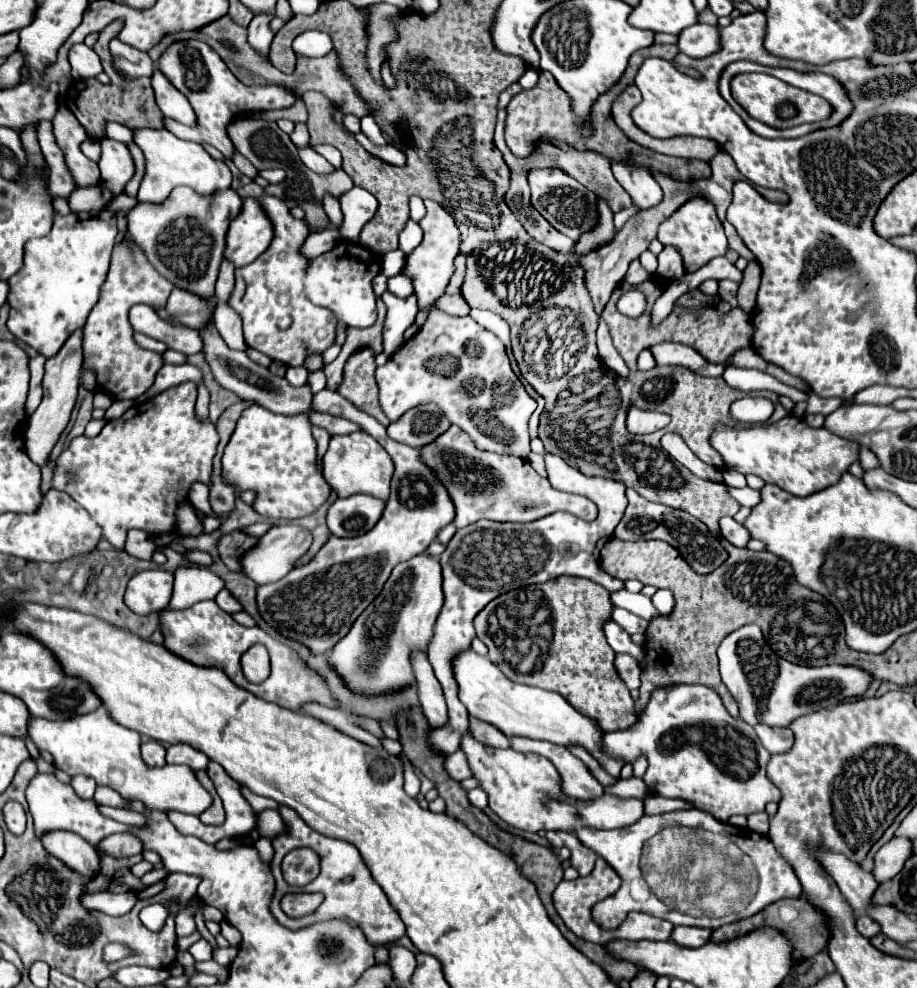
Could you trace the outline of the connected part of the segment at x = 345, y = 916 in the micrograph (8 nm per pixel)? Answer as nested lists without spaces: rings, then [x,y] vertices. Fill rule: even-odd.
[[[280,806],[278,808],[284,824],[286,824],[286,832],[278,834],[272,840],[274,846],[274,858],[270,862],[272,874],[276,878],[276,890],[274,890],[274,898],[270,902],[270,912],[274,914],[274,918],[290,928],[290,930],[298,930],[304,928],[308,924],[314,922],[322,922],[322,920],[330,920],[330,918],[340,918],[340,920],[350,920],[356,926],[360,926],[366,934],[366,938],[378,946],[378,944],[392,944],[396,940],[400,940],[406,932],[404,932],[404,922],[400,920],[398,912],[392,908],[388,896],[384,894],[384,890],[374,882],[370,870],[366,868],[366,864],[360,858],[360,852],[356,850],[356,846],[352,846],[350,842],[344,840],[336,840],[330,836],[324,836],[316,830],[312,830],[294,810],[290,810],[288,806]],[[296,848],[312,848],[318,856],[320,856],[320,874],[318,878],[314,878],[310,884],[298,888],[298,886],[280,886],[280,862],[282,858]],[[288,892],[320,892],[324,896],[322,904],[314,910],[314,914],[306,914],[302,918],[290,918],[280,910],[280,898]]]

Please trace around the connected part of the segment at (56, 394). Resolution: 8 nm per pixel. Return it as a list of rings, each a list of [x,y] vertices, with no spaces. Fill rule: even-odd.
[[[82,328],[74,330],[74,334],[64,342],[60,352],[46,360],[46,372],[42,380],[42,390],[44,390],[42,402],[36,408],[36,412],[28,418],[28,428],[26,428],[26,454],[38,466],[46,464],[52,446],[56,444],[58,436],[62,434],[62,430],[70,420],[70,412],[78,396],[80,372],[82,372]]]

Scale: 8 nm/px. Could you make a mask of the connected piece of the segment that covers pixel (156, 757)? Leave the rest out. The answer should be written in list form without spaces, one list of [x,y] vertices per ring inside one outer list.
[[[146,740],[142,744],[142,758],[148,766],[164,766],[166,764],[164,756],[166,756],[164,744],[158,744],[156,740]]]

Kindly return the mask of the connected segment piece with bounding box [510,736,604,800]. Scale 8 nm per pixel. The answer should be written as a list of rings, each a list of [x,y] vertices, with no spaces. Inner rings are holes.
[[[514,736],[510,738],[510,748],[518,752],[536,752],[548,758],[556,766],[562,778],[562,784],[560,784],[562,792],[570,798],[584,800],[584,798],[598,798],[604,794],[604,788],[594,780],[590,770],[586,770],[586,766],[564,746]]]

